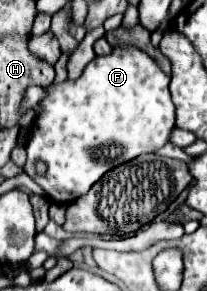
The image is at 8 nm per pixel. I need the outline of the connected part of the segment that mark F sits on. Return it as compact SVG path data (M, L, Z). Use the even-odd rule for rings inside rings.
M119 46L119 48L115 48L109 56L97 56L97 58L93 58L93 60L85 66L83 74L81 74L77 80L65 80L63 84L49 86L47 92L49 92L47 98L41 100L41 104L43 104L43 114L37 116L37 120L35 120L35 124L33 124L33 130L31 130L31 136L29 136L29 144L27 144L27 164L25 164L23 170L47 192L49 200L51 200L51 202L57 202L57 204L69 204L69 202L73 202L75 198L83 196L85 192L89 192L89 188L91 188L105 172L109 172L109 170L115 168L117 164L129 162L129 160L137 158L139 154L147 154L147 152L159 150L161 146L165 146L165 144L169 142L169 134L171 134L171 130L175 128L175 106L173 106L171 94L169 94L169 76L165 76L165 74L161 72L161 68L159 68L145 52L141 52L141 50L133 48L133 46ZM37 162L45 162L45 164L47 164L47 172L45 172L45 174L39 174L39 172L35 170L35 164L37 164Z

